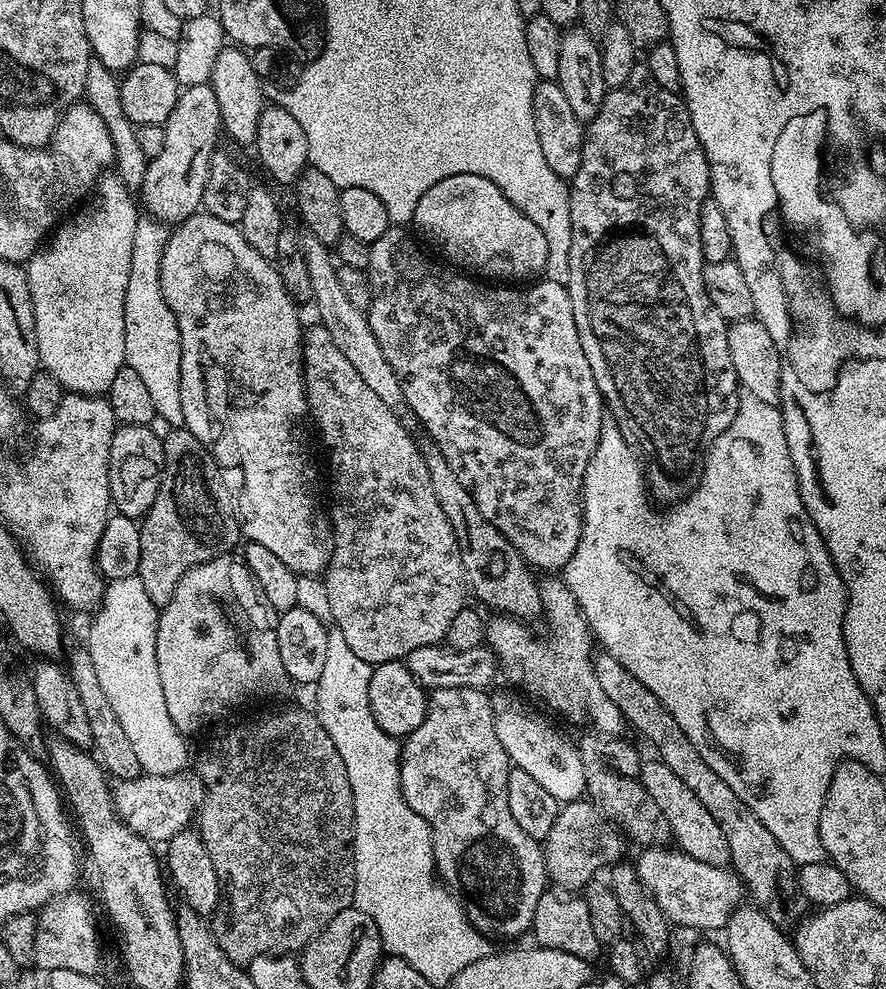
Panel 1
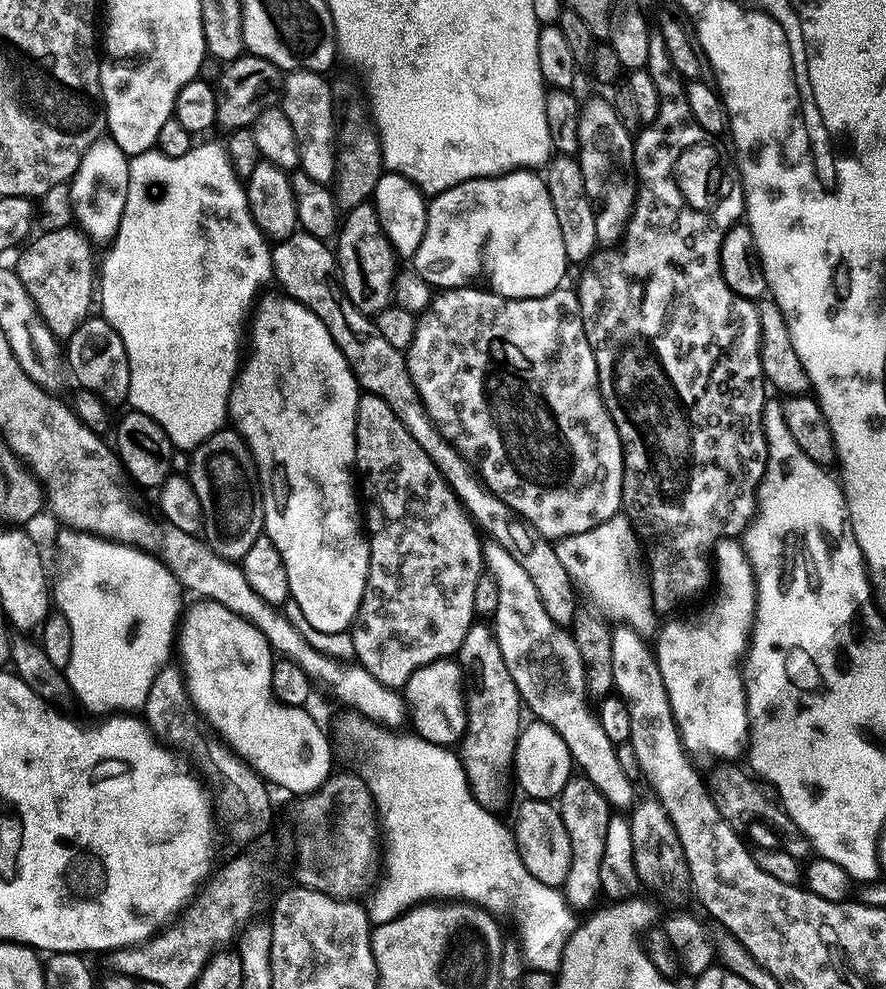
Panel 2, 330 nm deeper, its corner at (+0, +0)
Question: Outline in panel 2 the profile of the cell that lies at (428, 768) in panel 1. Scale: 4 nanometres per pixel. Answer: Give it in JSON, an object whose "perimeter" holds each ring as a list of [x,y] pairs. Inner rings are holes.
{"perimeter":[[[474,622],[462,638],[458,663],[466,673],[466,710],[468,721],[464,739],[458,745],[458,755],[464,773],[472,787],[474,798],[483,808],[492,810],[504,794],[504,770],[512,763],[516,743],[520,737],[522,703],[518,686],[506,670],[506,658],[498,646],[498,638],[491,627],[484,622]]]}

